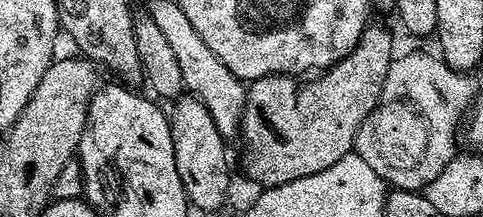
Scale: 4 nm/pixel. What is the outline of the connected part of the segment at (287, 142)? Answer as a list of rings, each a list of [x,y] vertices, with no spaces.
[[[369,25],[365,27],[356,48],[326,71],[311,77],[267,75],[251,80],[238,136],[239,142],[244,142],[245,173],[254,182],[260,183],[261,188],[277,187],[298,181],[298,177],[310,177],[310,173],[322,173],[322,169],[330,169],[334,161],[342,161],[342,157],[353,154],[359,126],[378,105],[393,58],[391,33],[384,27]]]

